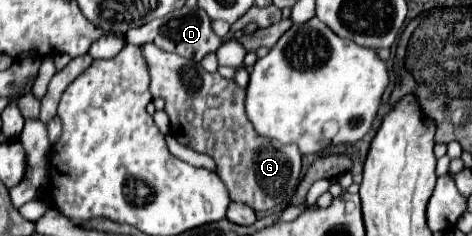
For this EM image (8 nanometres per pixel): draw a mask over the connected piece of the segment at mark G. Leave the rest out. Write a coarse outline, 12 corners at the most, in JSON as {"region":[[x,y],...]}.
{"region":[[140,45],[170,133],[214,159],[258,215],[290,201],[302,155],[256,135],[246,89]]}

